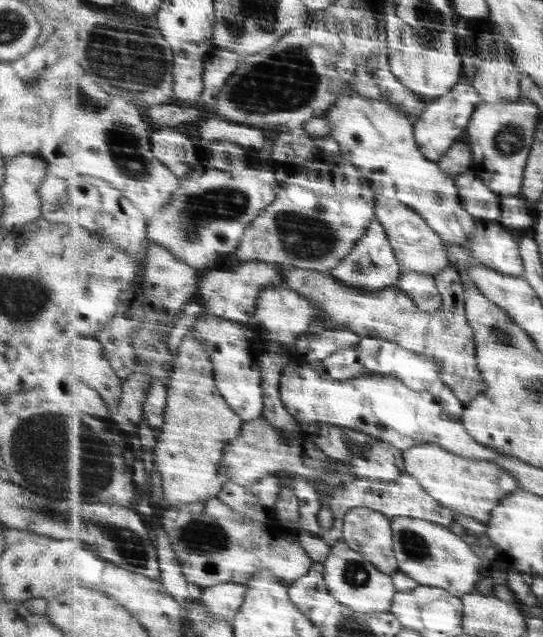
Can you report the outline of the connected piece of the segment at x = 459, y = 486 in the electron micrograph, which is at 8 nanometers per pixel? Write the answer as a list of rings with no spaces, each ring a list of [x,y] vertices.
[[[431,442],[404,450],[407,473],[414,475],[428,492],[445,507],[460,511],[487,525],[503,498],[522,490],[516,475],[497,462],[466,458]]]

